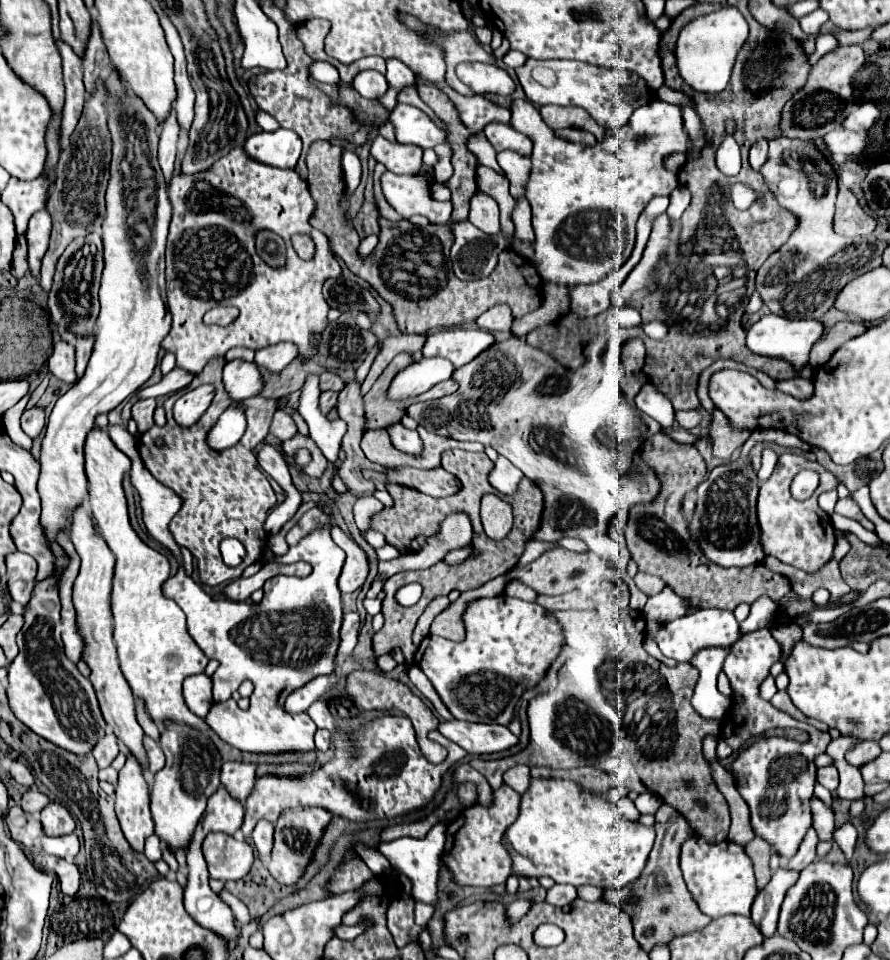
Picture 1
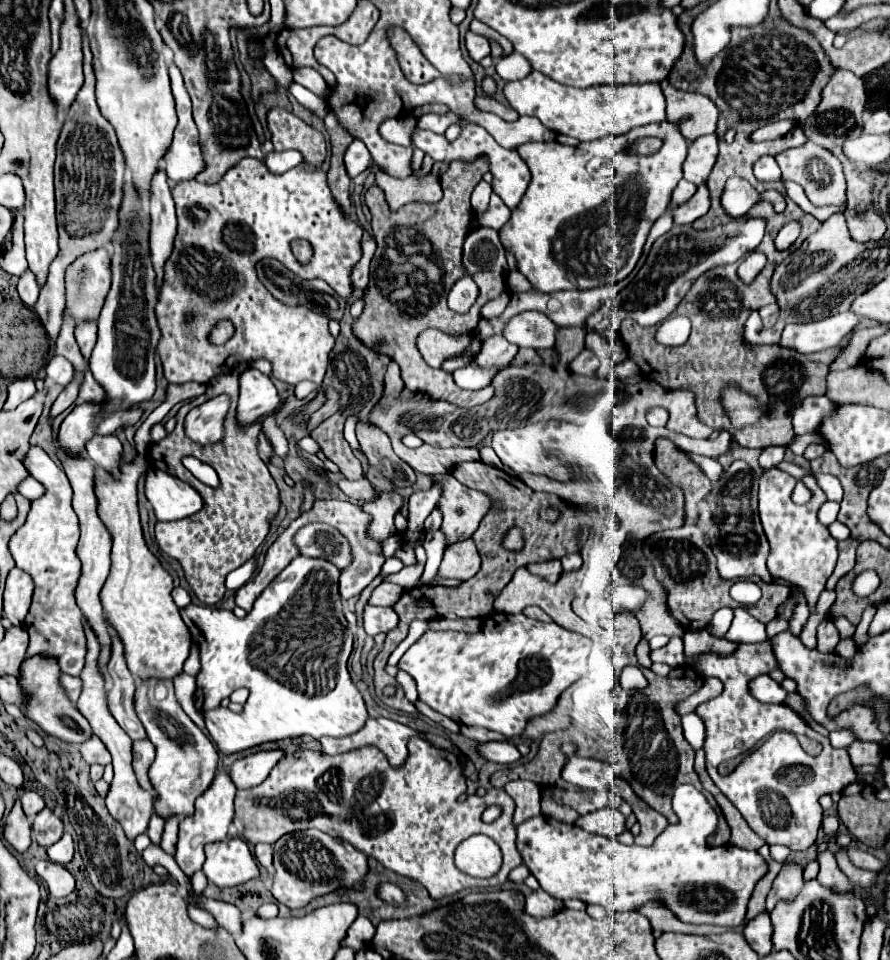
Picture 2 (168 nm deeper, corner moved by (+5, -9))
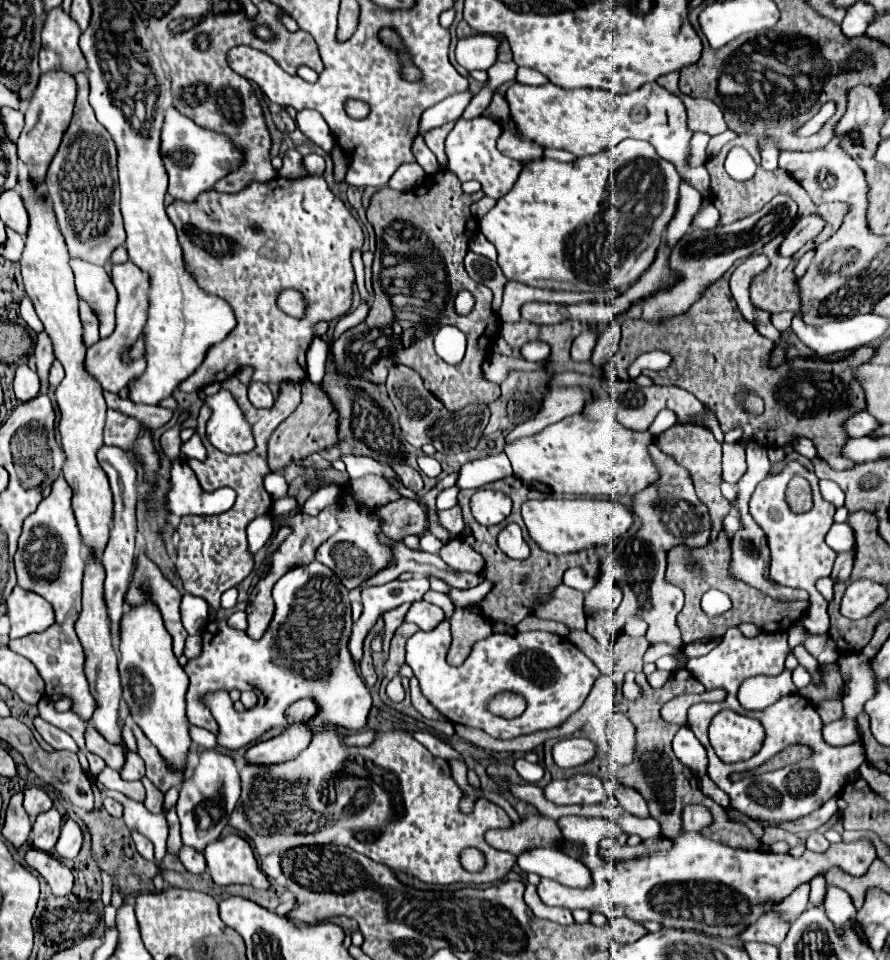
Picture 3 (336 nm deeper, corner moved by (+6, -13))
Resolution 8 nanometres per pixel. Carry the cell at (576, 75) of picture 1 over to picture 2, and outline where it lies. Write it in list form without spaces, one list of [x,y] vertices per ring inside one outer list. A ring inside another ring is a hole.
[[[533,70],[527,78],[509,82],[505,86],[505,96],[513,110],[517,110],[521,116],[535,116],[549,130],[575,136],[581,142],[597,140],[603,136],[619,136],[629,132],[631,128],[665,120],[665,98],[659,84],[601,84],[591,88],[573,88],[553,82],[553,78]]]

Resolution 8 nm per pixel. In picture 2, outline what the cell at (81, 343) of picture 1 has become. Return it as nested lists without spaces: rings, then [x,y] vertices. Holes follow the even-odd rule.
[[[85,322],[85,324],[75,326],[75,340],[79,344],[81,354],[85,354],[85,360],[89,360],[91,350],[93,350],[95,340],[97,340],[97,324],[95,322]]]

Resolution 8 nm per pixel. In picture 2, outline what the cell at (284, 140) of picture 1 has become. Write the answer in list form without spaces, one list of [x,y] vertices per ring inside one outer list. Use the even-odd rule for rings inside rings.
[[[283,150],[283,152],[269,152],[265,156],[265,166],[273,172],[273,174],[283,174],[295,166],[299,166],[303,162],[303,156],[297,150]]]

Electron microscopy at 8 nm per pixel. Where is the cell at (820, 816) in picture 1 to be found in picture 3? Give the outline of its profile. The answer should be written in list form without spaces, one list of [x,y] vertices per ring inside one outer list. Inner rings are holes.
[[[828,886],[826,900],[824,900],[824,910],[828,912],[830,922],[834,922],[838,936],[844,934],[844,926],[848,922],[856,924],[856,908],[852,904],[852,898],[836,886]]]

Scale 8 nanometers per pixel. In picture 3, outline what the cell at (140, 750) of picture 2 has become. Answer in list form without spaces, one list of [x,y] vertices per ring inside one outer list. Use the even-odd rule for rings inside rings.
[[[134,724],[132,730],[134,730],[136,742],[138,742],[138,754],[146,762],[146,776],[154,782],[154,786],[160,792],[168,792],[172,786],[180,786],[182,784],[182,772],[172,770],[164,762],[164,758],[160,756],[156,746],[146,738],[146,734],[140,730],[140,726]]]

